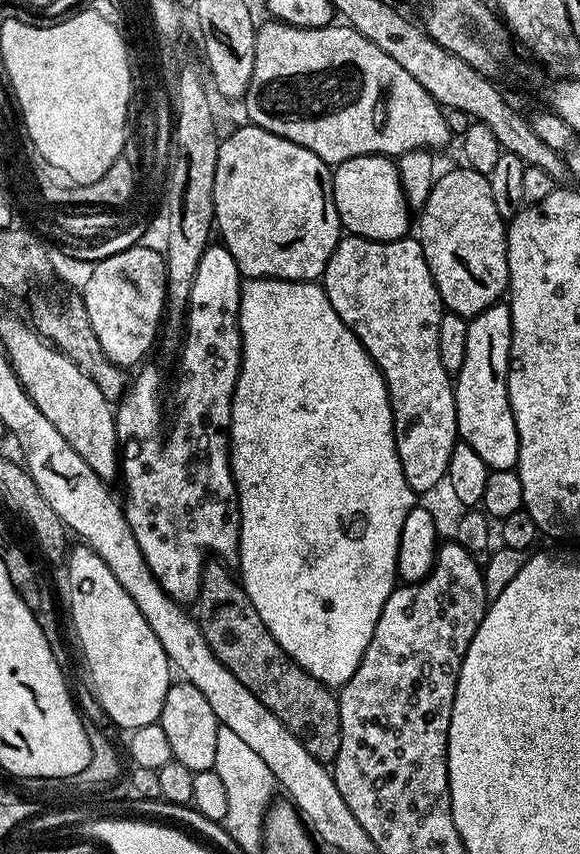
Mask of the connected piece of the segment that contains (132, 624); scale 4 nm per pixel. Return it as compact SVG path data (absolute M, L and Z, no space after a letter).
M87 546L73 547L66 557L68 564L68 608L72 611L72 620L76 623L76 636L80 639L80 648L84 651L84 660L88 663L88 672L92 675L92 688L104 707L104 712L120 728L131 730L159 721L162 702L170 683L170 665L168 655L162 650L162 642L154 638L154 630L142 618L134 598L122 590L118 578L110 574L110 566L94 554Z

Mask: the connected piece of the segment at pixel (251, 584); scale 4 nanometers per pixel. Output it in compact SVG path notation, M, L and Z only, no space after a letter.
M245 279L240 289L239 317L241 334L240 373L232 399L232 429L228 432L230 455L232 457L232 477L236 483L236 497L240 503L240 554L238 557L240 572L238 568L238 579L243 584L250 602L254 602L254 610L258 610L258 618L262 618L262 622L266 622L266 630L270 630L270 634L274 634L278 646L282 646L284 653L294 662L298 662L298 666L302 666L302 670L306 670L314 678L318 678L318 682L327 684L329 688L336 690L343 686L358 670L358 666L362 662L362 654L374 634L374 626L378 626L382 606L386 606L386 598L390 598L393 588L397 587L398 538L402 538L402 522L406 522L406 514L410 514L410 510L417 507L418 496L406 482L406 474L402 474L402 462L398 458L398 450L396 449L396 435L392 425L392 407L388 405L388 387L384 384L384 375L380 373L380 369L376 367L376 363L372 361L370 354L362 346L362 342L358 342L358 338L348 329L346 322L342 322L342 318L338 318L338 310L334 310L334 306L330 306L330 298L324 293L323 287L310 280Z

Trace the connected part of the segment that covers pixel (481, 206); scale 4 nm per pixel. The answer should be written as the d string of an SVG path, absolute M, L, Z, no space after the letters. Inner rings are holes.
M459 167L450 169L445 176L440 174L435 177L429 197L418 212L418 239L424 251L426 266L430 266L430 274L436 283L441 305L454 315L471 318L482 314L507 293L508 233L506 221L499 216L498 209L494 206L489 177L470 167Z

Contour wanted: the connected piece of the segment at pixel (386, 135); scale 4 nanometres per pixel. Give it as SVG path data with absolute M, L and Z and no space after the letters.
M273 18L268 22L269 24L261 23L257 27L256 41L254 42L254 74L250 74L248 88L242 97L242 105L244 104L245 110L248 111L247 119L251 123L318 154L318 158L322 158L330 166L359 156L399 158L407 151L419 148L437 150L436 148L442 147L448 139L453 139L454 133L448 129L448 123L444 117L445 109L441 108L434 98L430 98L430 94L426 90L422 90L422 86L418 86L417 80L410 78L410 74L406 74L406 70L402 70L402 66L398 66L398 62L394 62L394 58L390 58L390 54L382 54L382 50L378 50L378 46L374 46L374 42L362 38L362 34L358 34L347 26L304 29L281 23Z

